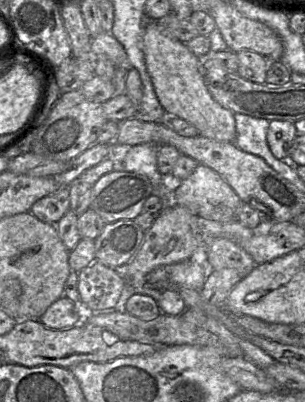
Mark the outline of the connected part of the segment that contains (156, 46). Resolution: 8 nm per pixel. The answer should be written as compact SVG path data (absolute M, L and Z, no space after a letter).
M147 17L143 53L154 91L167 114L189 122L196 127L201 136L234 143L234 113L221 106L208 91L202 75L202 58L196 56L185 43L170 36L157 21L151 21Z

